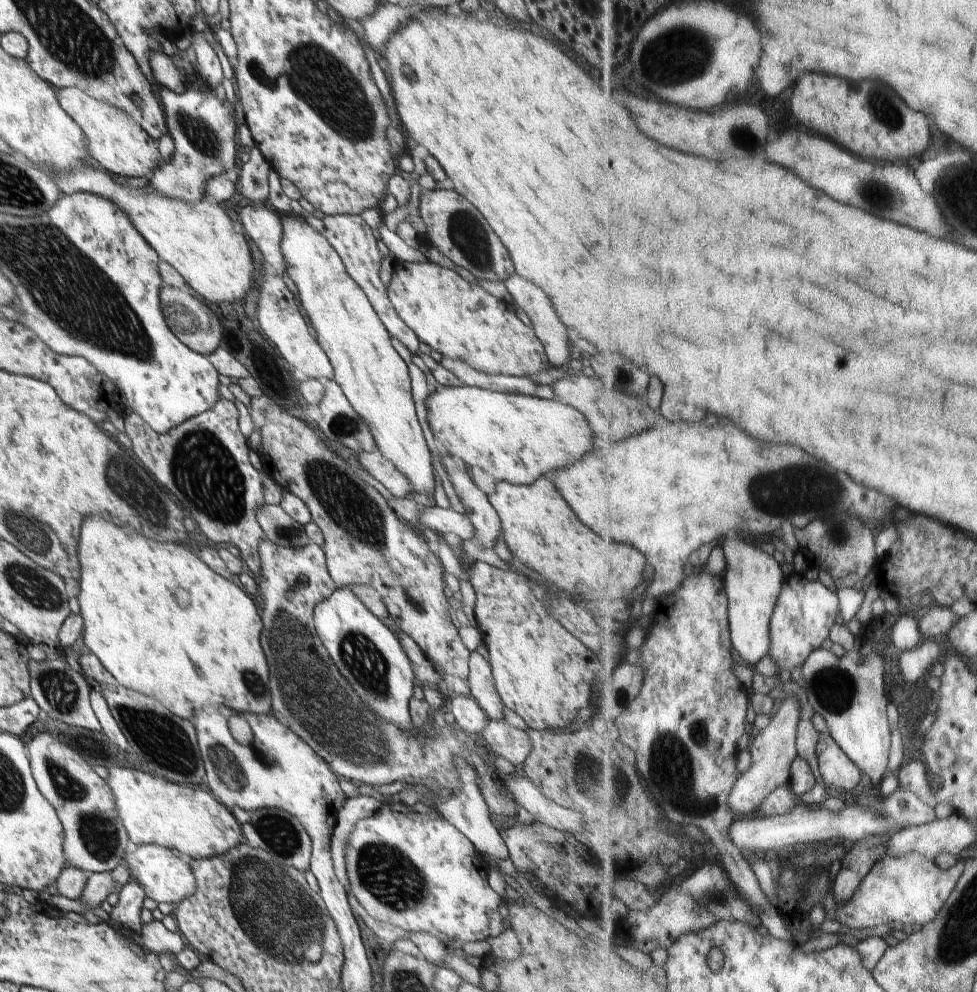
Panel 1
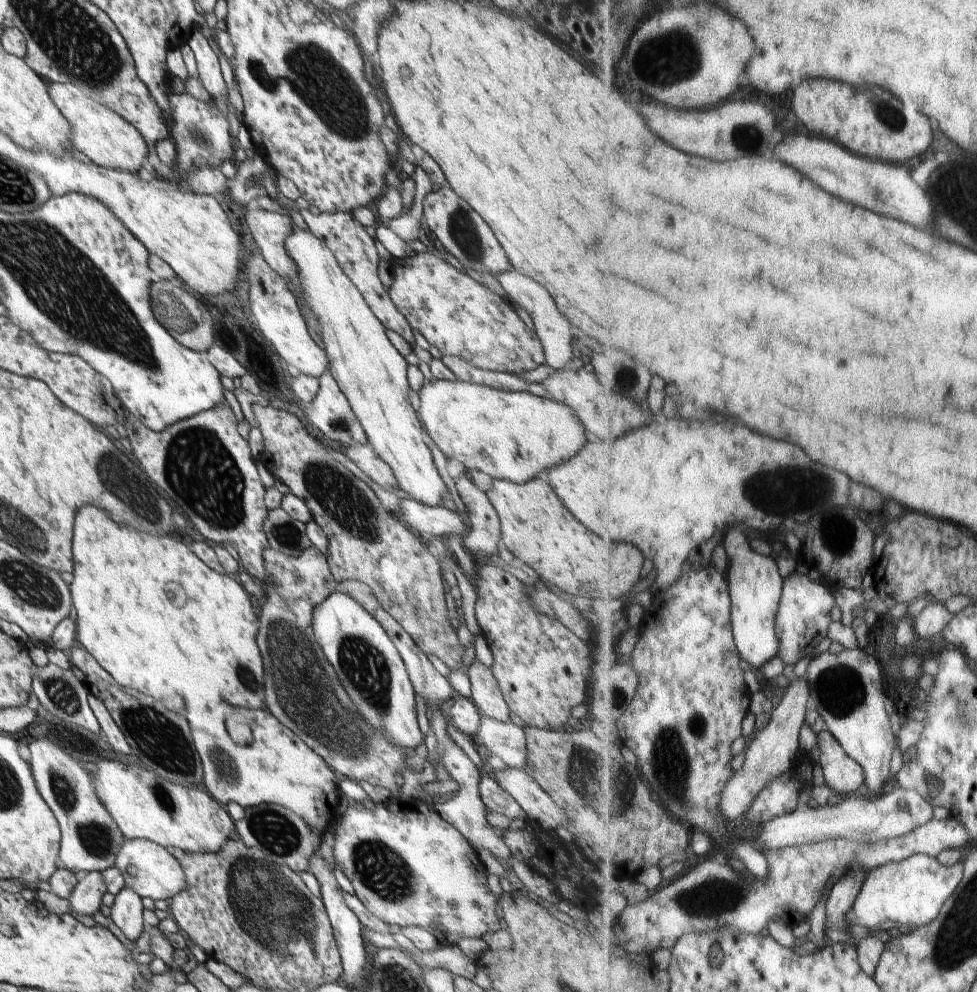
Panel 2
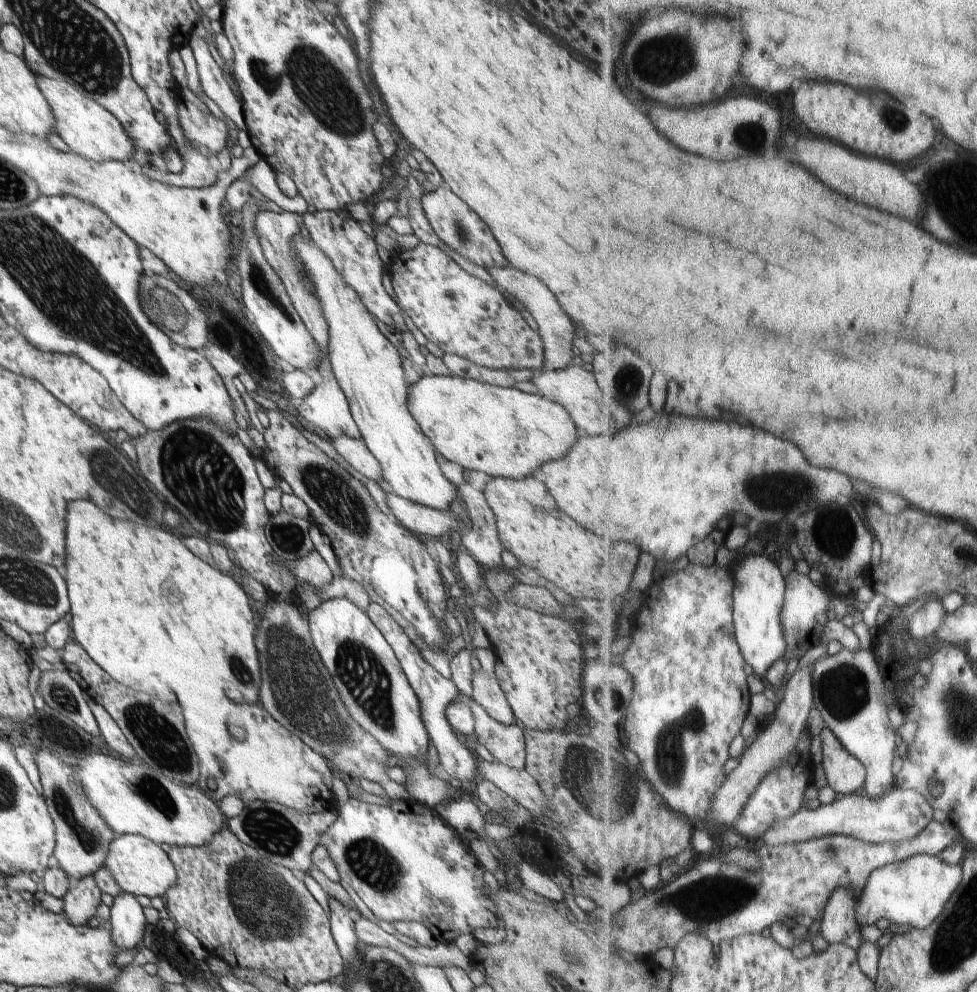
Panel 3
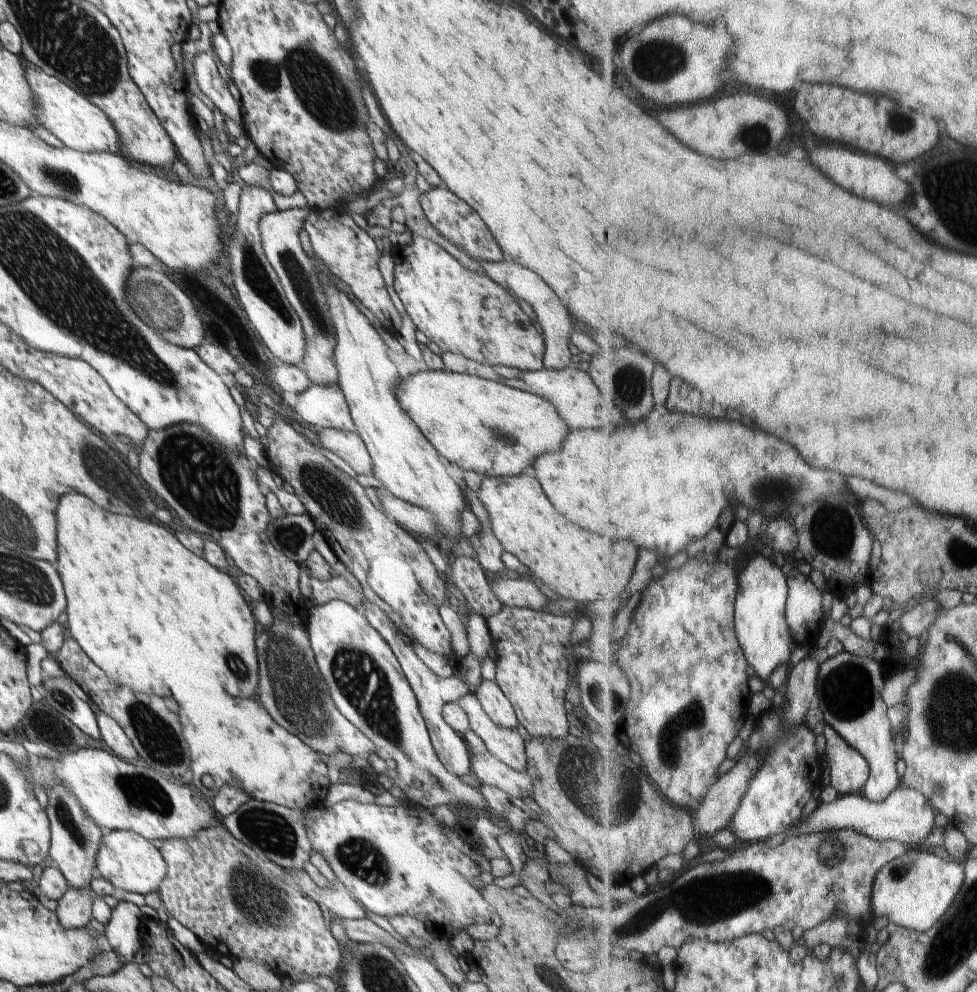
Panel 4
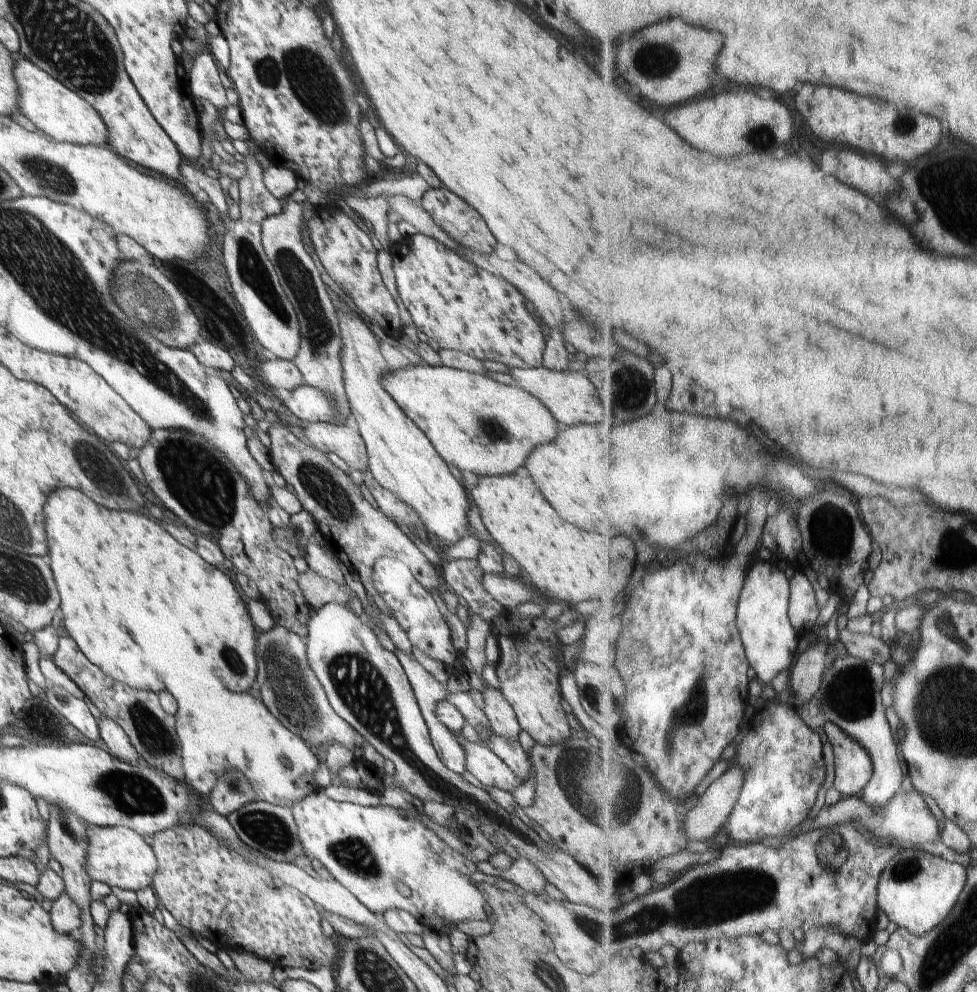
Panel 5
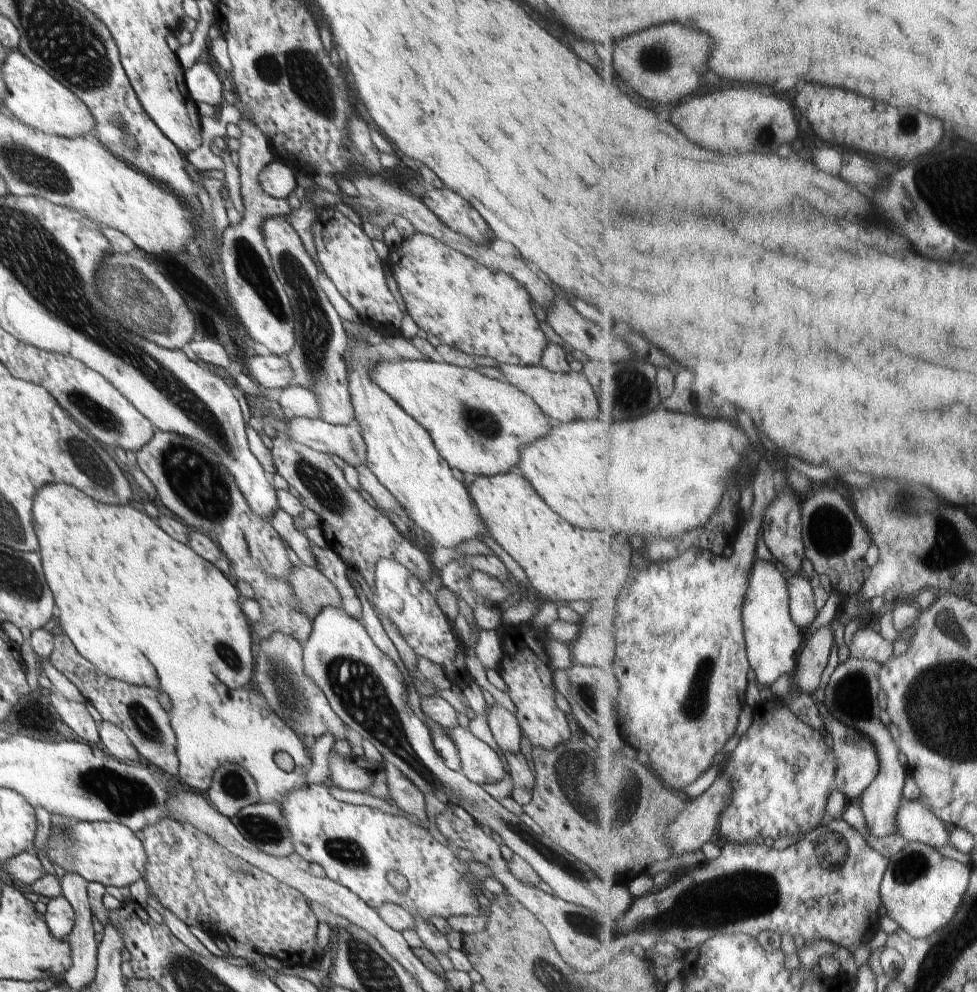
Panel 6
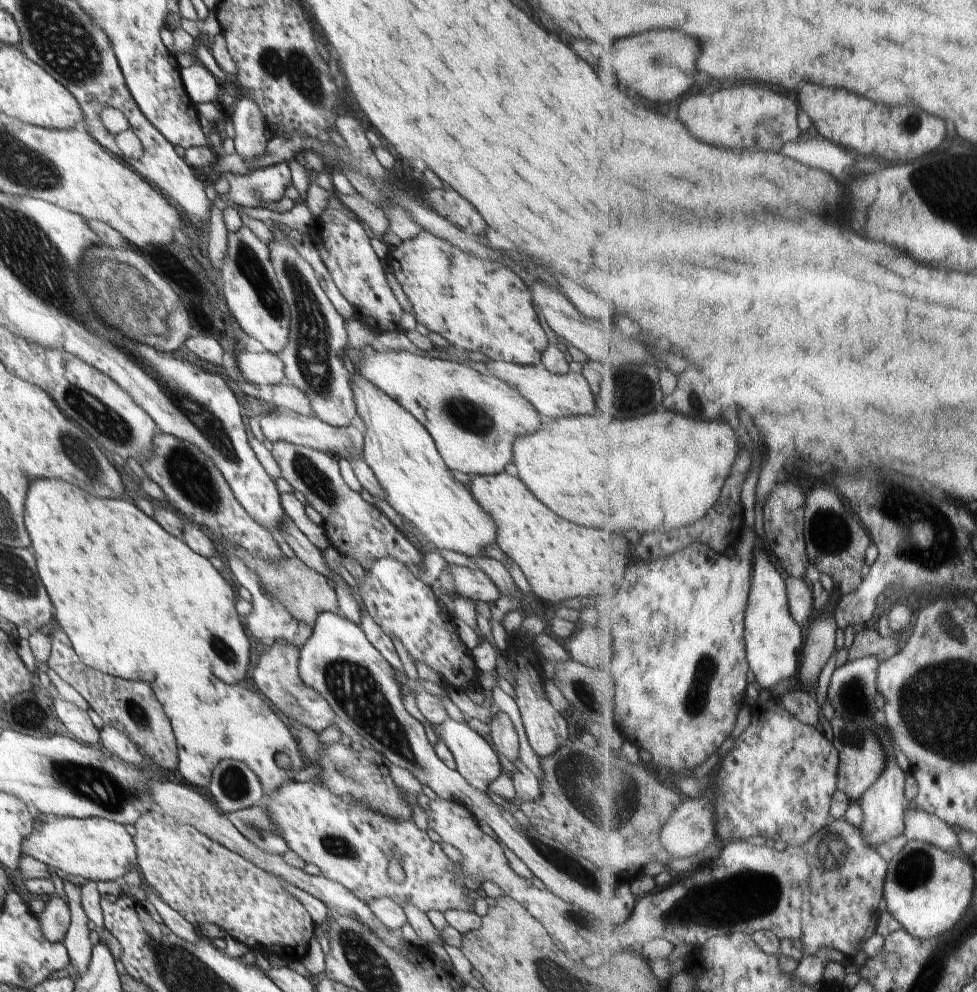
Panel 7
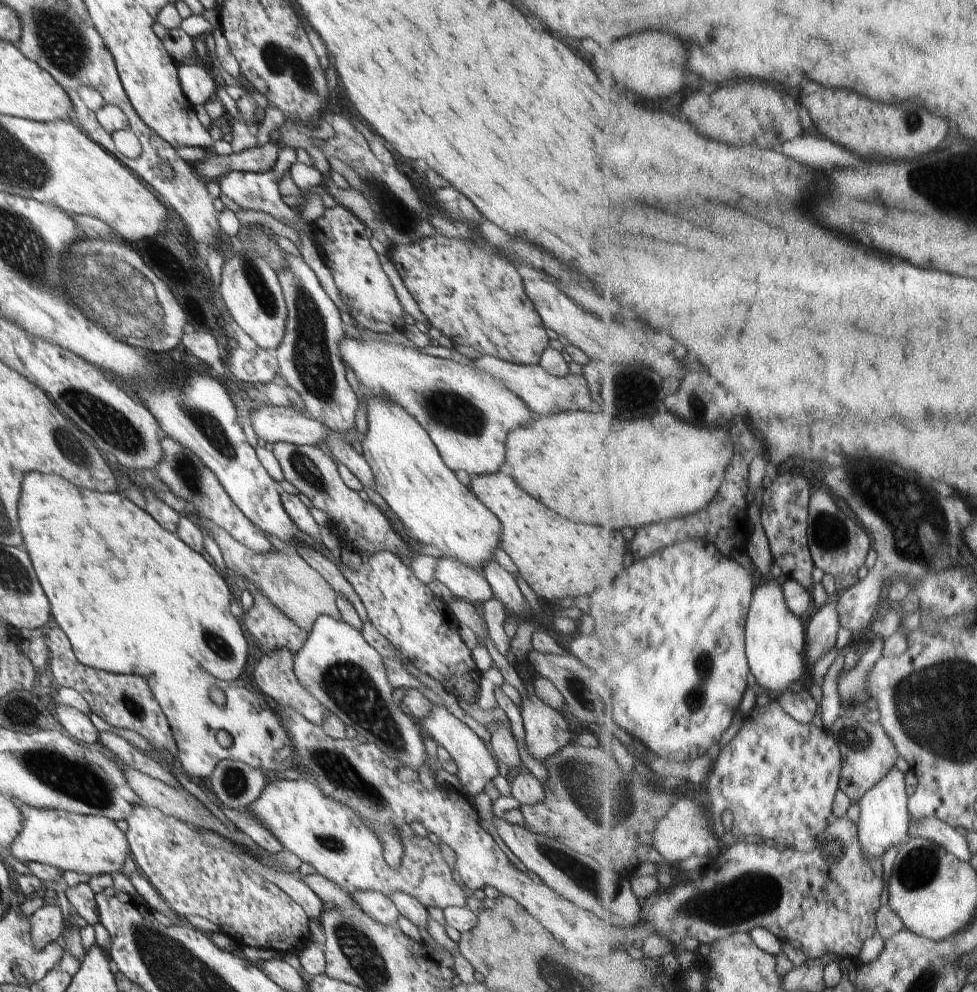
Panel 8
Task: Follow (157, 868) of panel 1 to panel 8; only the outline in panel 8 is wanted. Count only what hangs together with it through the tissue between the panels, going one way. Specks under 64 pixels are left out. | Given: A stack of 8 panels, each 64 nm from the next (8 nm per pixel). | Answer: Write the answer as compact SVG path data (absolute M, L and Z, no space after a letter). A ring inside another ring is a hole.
M15 800L18 810L22 810L24 826L10 846L16 860L25 865L28 862L49 864L61 871L84 873L89 876L105 876L121 872L125 860L132 857L132 850L126 834L116 826L116 822L98 815L79 815L64 810L42 810L30 808L20 800Z

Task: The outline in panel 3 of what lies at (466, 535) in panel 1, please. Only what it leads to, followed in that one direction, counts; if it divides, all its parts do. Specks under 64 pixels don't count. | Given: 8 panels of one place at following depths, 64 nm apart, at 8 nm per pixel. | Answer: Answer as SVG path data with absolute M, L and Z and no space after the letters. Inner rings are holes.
M392 493L387 494L386 502L391 516L409 531L415 531L416 534L428 534L439 539L440 536L450 533L452 530L462 530L458 518L449 510L428 508L428 506L416 504L408 498Z

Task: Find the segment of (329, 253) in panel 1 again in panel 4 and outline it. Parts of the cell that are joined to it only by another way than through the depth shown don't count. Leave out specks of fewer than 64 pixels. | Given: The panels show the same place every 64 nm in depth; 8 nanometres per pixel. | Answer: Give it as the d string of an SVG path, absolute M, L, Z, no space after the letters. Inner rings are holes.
M308 255L308 258L318 274L318 282L322 284L328 312L336 330L334 364L338 370L338 384L345 396L356 431L372 458L374 476L396 498L402 498L434 514L436 530L440 534L450 539L462 536L460 512L467 505L464 490L446 473L439 452L400 406L396 388L402 379L398 375L398 368L387 354L388 345L352 298L337 287L326 264L316 256L312 258Z

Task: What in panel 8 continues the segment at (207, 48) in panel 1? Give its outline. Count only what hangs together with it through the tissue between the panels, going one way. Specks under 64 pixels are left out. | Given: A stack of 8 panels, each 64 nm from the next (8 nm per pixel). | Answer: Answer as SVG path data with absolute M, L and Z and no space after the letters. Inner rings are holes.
M200 62L179 64L180 86L193 106L216 99L217 83L210 70Z

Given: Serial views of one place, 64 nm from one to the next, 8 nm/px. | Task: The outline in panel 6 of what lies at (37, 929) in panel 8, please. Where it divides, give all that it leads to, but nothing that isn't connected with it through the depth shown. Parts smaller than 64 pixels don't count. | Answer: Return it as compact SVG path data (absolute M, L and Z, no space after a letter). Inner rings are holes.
M64 895L46 900L46 903L47 910L44 914L44 920L48 924L50 934L58 940L65 940L70 932L74 930L74 924L76 924L72 904Z

